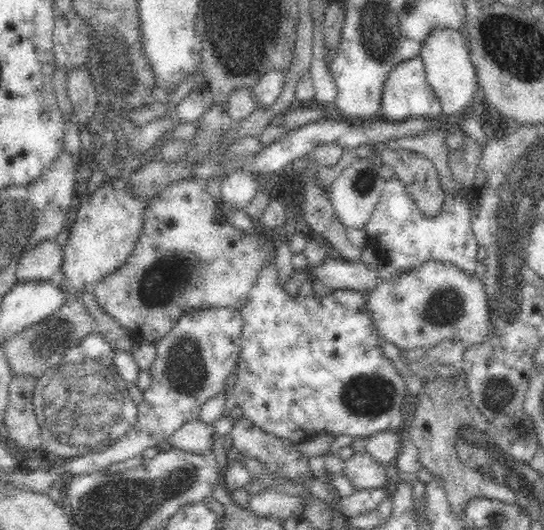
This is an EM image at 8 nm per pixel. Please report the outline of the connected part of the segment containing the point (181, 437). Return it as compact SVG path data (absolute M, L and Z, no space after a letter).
M188 421L180 431L176 431L168 443L174 449L188 451L188 453L214 453L214 425L206 425L202 421Z

